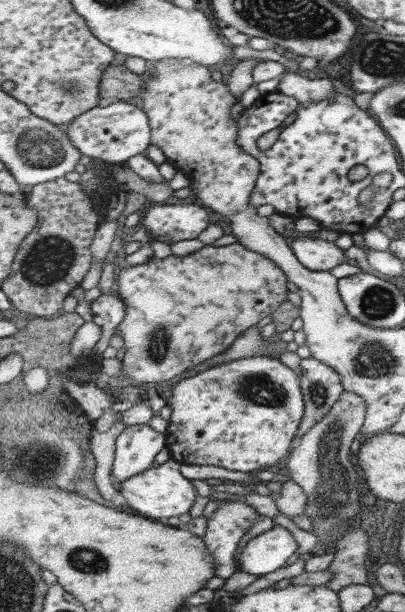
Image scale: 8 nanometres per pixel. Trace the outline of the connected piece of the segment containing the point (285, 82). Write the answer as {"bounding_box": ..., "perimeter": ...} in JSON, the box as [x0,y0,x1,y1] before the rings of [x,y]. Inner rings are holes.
{"bounding_box":[276,70,337,102],"perimeter":[[[293,70],[280,77],[276,90],[291,95],[301,102],[324,101],[337,94],[331,80],[311,80]]]}

